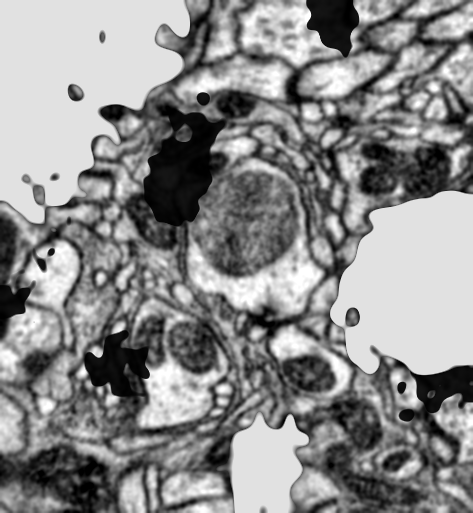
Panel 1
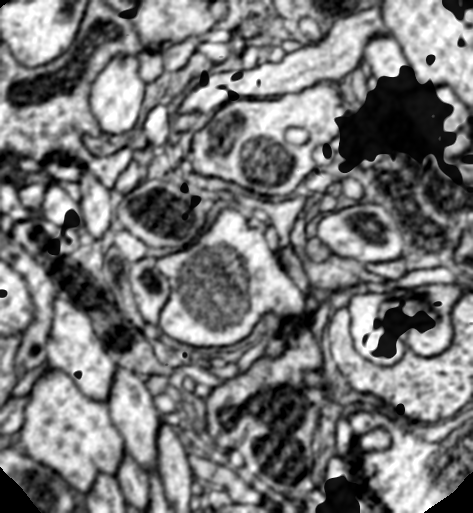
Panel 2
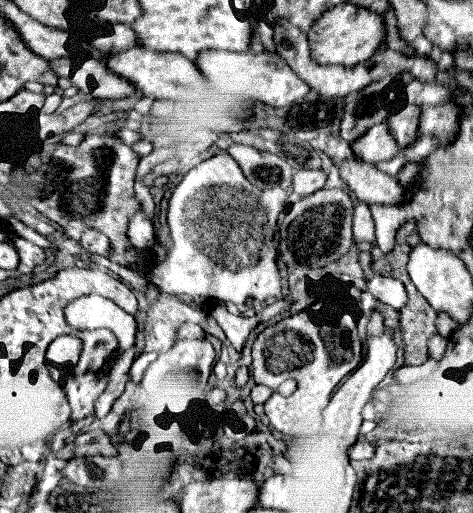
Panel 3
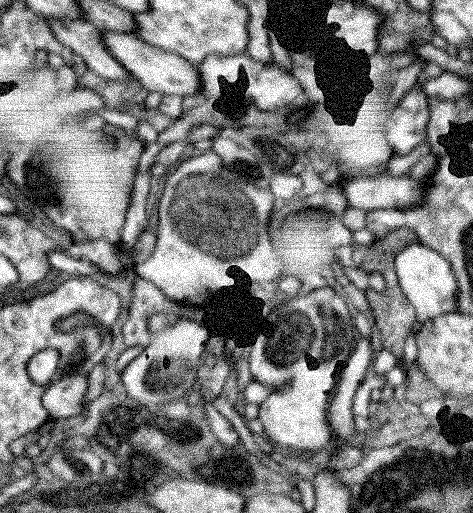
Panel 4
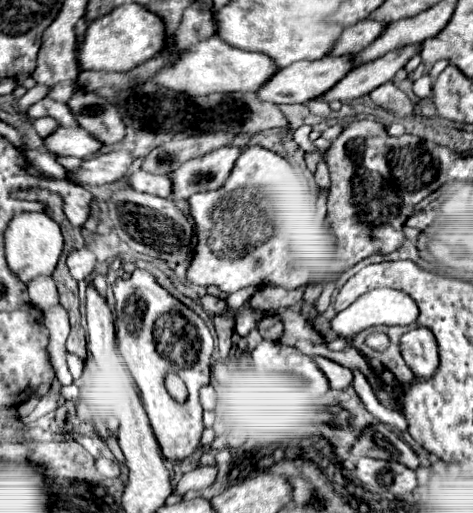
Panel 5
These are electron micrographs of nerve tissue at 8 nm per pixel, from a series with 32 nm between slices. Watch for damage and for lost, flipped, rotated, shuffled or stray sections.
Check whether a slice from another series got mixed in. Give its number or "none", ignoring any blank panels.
none

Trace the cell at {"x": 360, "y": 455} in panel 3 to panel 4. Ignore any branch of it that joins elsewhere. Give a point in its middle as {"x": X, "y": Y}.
{"x": 348, "y": 459}

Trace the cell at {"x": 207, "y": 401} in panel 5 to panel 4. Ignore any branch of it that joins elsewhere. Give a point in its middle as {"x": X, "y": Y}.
{"x": 255, "y": 392}

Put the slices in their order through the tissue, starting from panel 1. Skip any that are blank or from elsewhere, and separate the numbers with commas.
1, 4, 3, 2, 5

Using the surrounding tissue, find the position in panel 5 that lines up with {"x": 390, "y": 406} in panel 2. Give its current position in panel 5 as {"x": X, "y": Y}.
{"x": 444, "y": 276}

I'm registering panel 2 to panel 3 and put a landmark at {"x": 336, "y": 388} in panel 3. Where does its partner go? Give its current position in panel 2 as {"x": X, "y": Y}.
{"x": 270, "y": 100}

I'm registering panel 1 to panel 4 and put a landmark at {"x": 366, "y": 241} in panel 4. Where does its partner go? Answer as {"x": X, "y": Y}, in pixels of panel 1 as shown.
{"x": 104, "y": 234}

